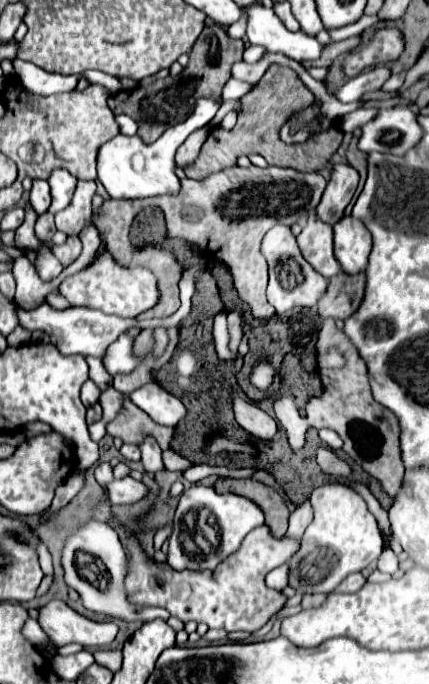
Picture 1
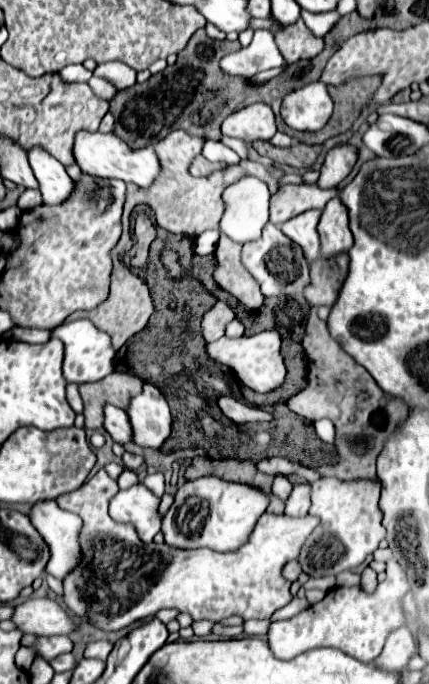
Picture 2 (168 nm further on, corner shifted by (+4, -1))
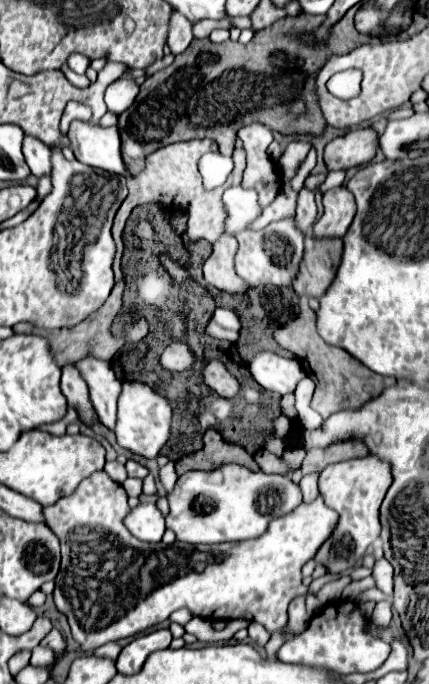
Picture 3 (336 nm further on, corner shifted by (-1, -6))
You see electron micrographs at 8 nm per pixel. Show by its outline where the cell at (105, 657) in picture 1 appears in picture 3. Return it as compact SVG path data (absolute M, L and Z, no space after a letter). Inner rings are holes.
M104 644L104 646L100 646L100 648L96 648L94 650L94 654L96 656L104 656L104 658L110 658L110 660L116 660L118 658L118 654L120 654L120 644Z

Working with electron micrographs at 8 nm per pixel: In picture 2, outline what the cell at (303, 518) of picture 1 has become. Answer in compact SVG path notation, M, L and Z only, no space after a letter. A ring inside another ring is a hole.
M309 483L295 485L291 491L291 497L285 501L285 513L287 515L307 515L311 501L309 501Z

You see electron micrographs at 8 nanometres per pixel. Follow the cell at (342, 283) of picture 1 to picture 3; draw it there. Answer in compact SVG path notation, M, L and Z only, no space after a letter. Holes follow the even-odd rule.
M308 236L304 264L300 266L300 278L296 278L292 284L296 294L322 298L336 278L336 270L342 262L342 252L342 240L316 240Z

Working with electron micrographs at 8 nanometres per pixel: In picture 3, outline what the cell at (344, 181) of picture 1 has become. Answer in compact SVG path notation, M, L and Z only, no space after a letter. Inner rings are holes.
M370 128L352 130L346 136L334 138L324 150L324 162L330 172L350 170L368 164L376 154L376 132Z

